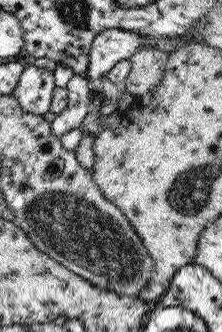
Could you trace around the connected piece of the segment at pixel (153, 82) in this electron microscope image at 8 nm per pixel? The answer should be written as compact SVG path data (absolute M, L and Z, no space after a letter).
M155 47L138 49L128 61L131 66L123 80L121 88L134 97L150 93L161 80L161 72L165 70L167 51L160 52Z

